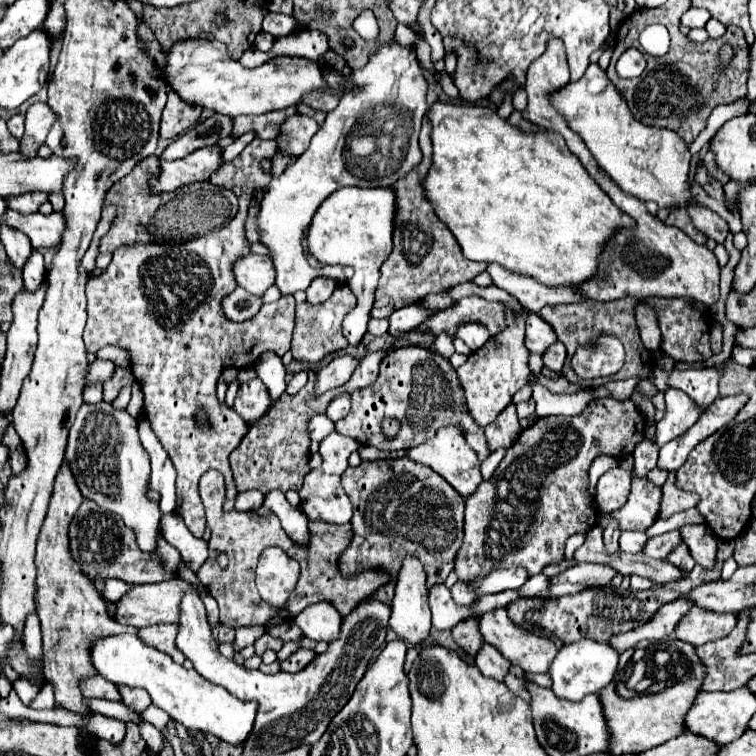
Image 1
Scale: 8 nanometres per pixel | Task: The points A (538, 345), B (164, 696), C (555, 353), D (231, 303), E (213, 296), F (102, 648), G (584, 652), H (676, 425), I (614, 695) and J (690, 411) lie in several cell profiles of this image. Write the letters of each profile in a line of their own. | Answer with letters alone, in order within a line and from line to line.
A
B F
C
D
E
G
H J
I

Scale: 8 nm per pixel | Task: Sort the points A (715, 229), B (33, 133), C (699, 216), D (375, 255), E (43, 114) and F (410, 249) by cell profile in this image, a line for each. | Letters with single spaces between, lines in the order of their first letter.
A C
B E
D
F

